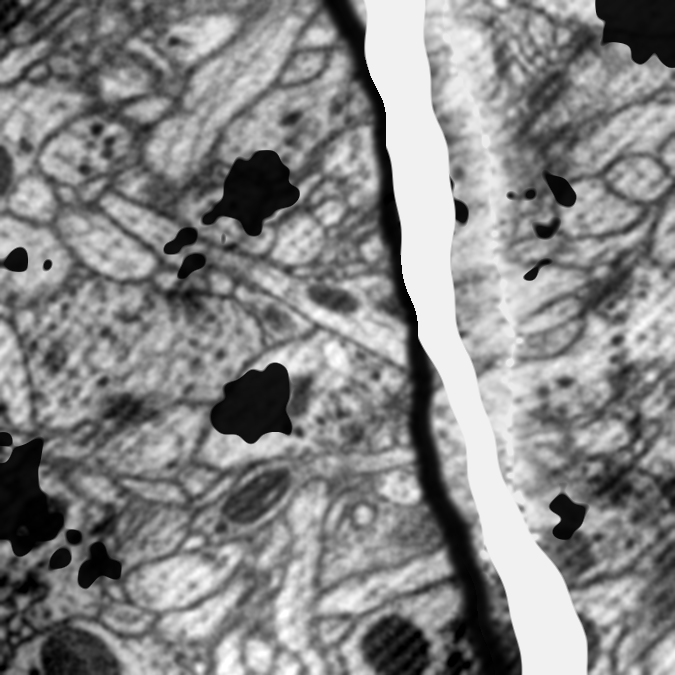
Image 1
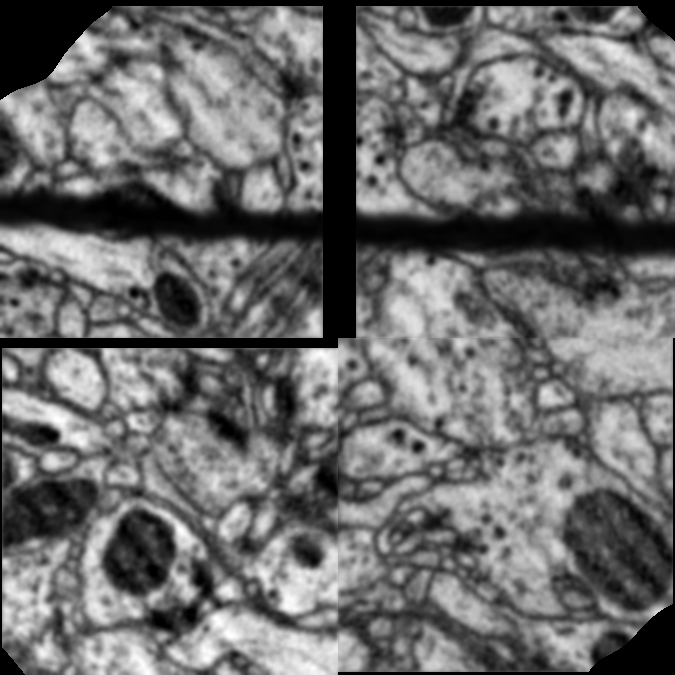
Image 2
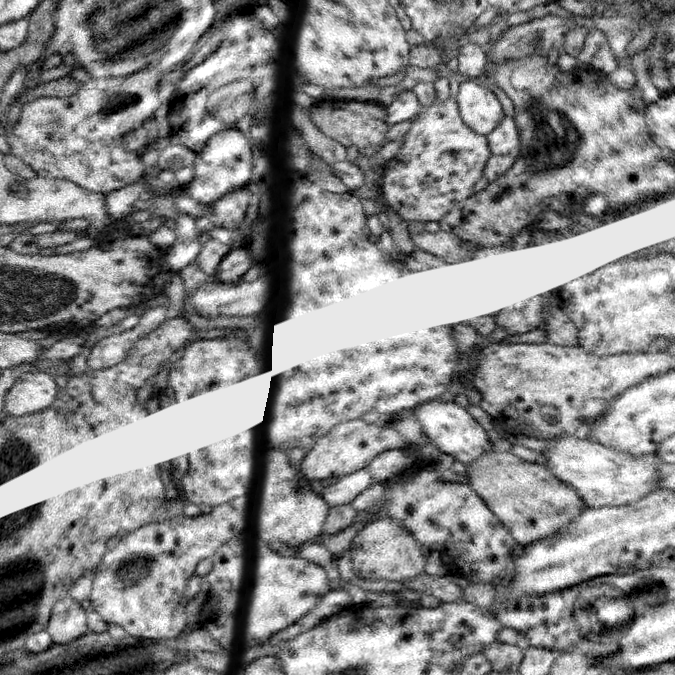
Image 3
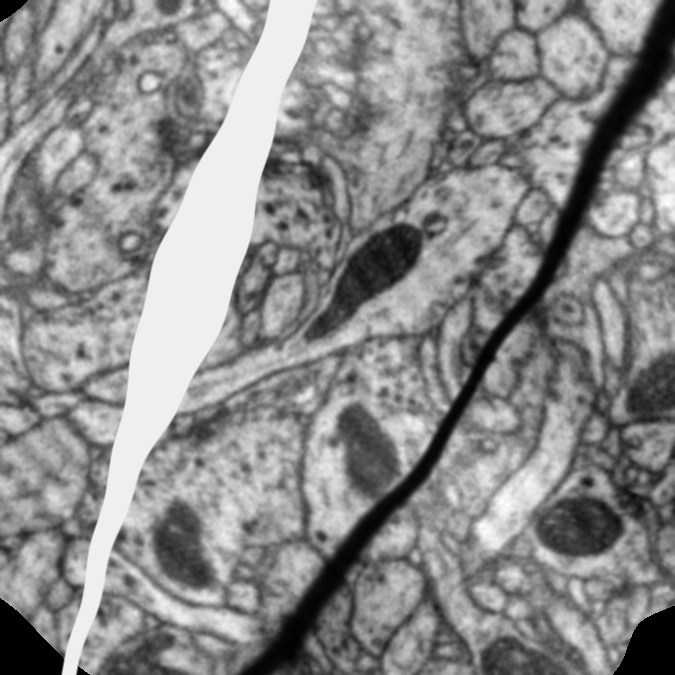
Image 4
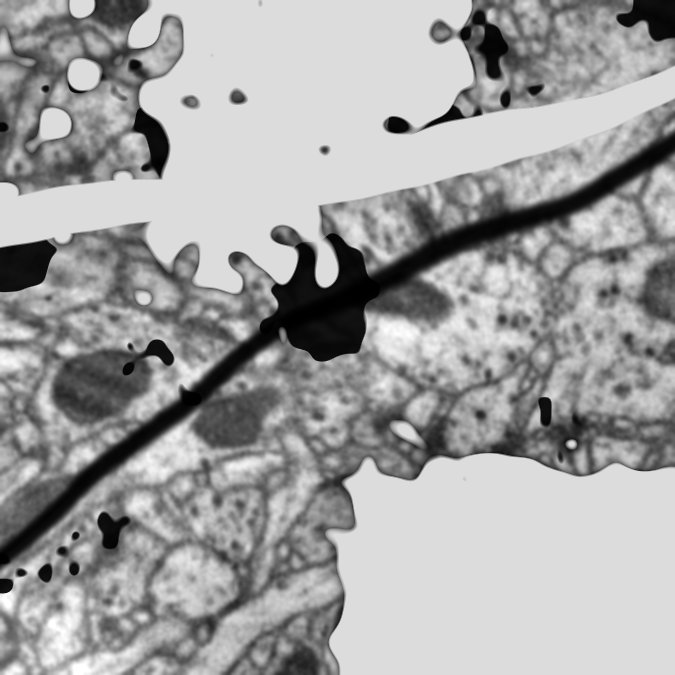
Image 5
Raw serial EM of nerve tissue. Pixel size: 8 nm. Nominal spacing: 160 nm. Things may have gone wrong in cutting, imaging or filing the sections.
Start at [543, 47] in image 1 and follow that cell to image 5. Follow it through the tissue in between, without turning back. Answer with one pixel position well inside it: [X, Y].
[532, 15]

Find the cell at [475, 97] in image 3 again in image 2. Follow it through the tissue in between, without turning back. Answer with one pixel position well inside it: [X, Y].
[76, 377]

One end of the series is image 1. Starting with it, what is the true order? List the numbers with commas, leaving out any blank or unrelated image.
1, 4, 5, 2, 3

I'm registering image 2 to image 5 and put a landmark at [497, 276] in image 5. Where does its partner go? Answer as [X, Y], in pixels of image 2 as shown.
[507, 367]

